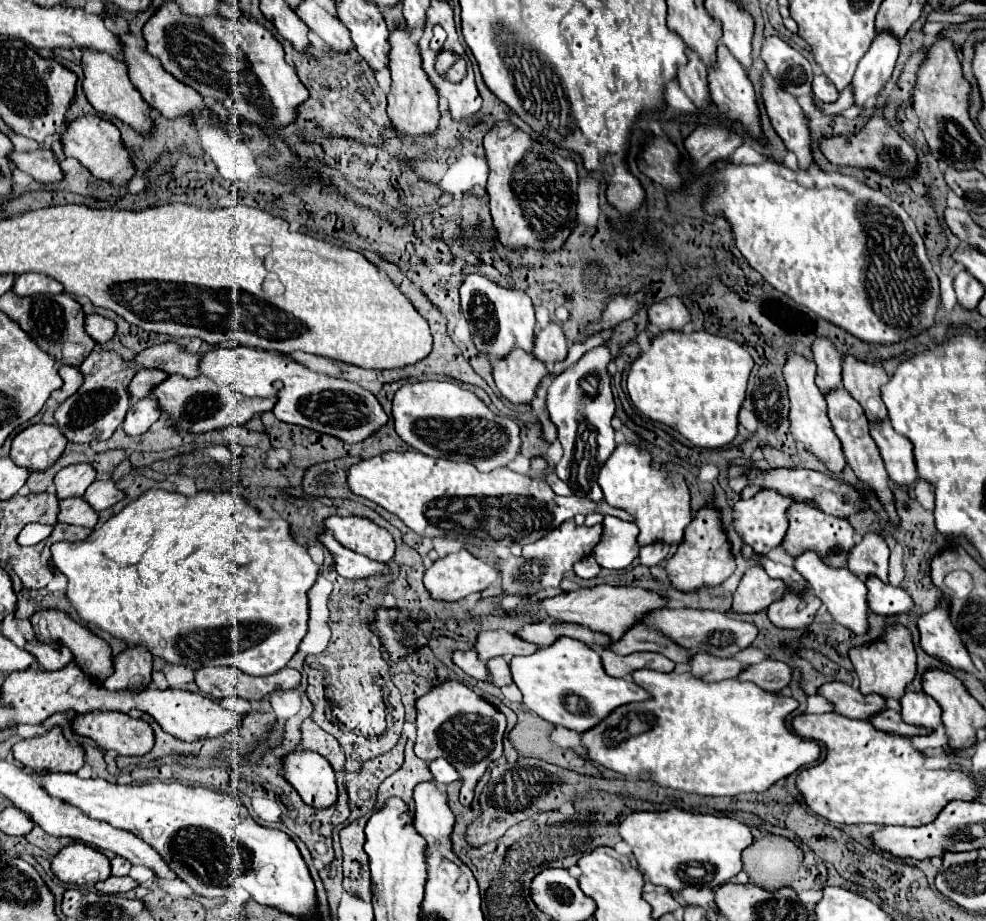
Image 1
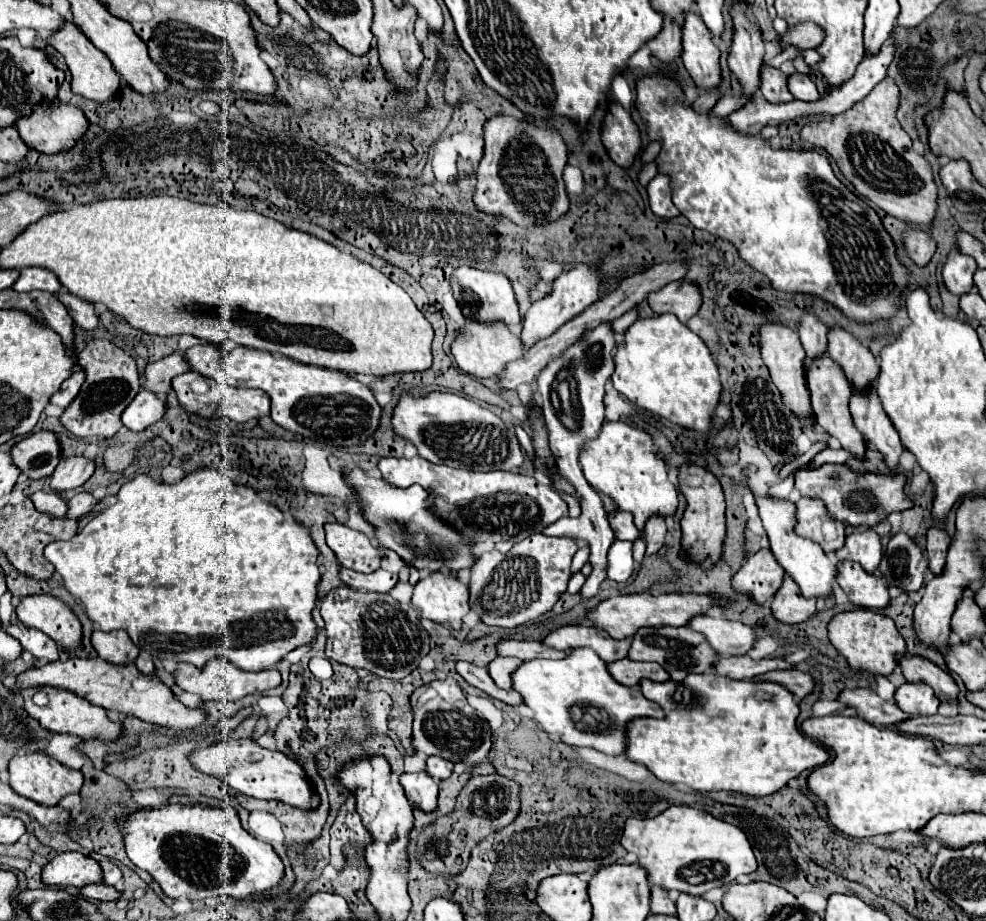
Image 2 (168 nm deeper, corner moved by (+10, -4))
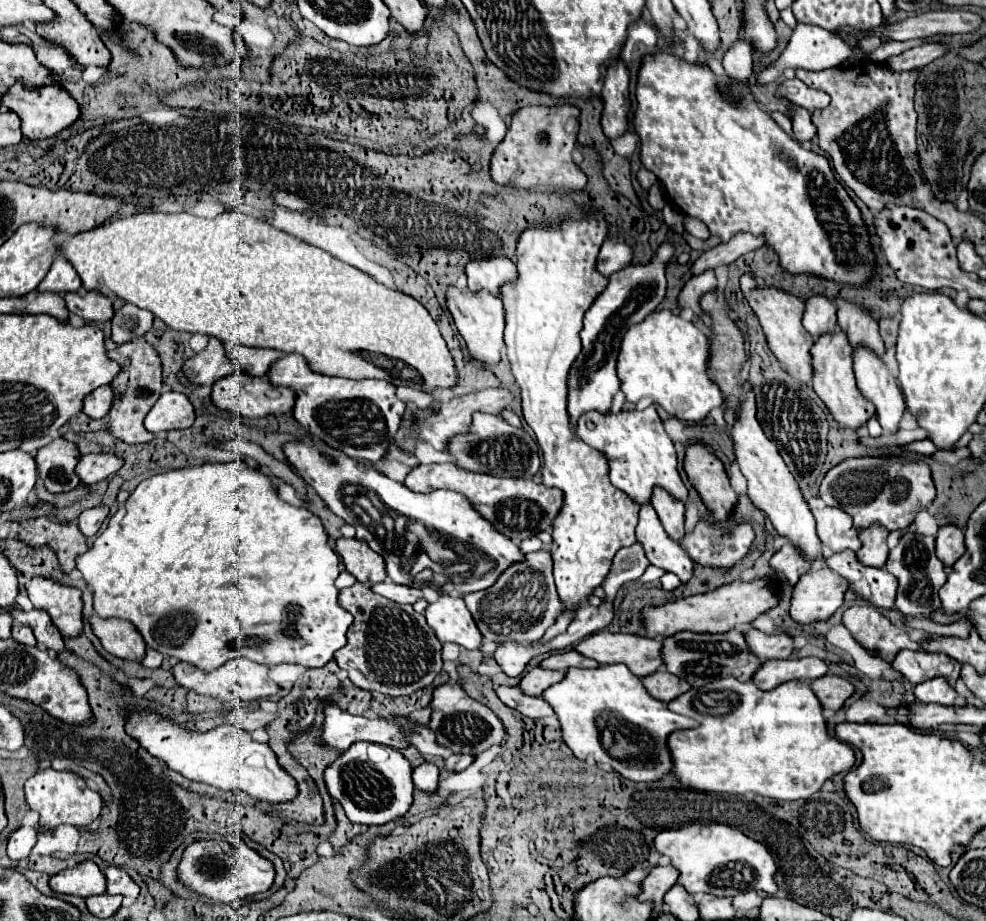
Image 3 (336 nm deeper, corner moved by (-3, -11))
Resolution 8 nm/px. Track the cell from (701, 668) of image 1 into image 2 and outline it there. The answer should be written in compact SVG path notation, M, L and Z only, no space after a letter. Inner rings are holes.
M740 655L740 657L720 657L718 665L714 665L714 673L728 679L752 679L756 675L762 675L774 669L790 669L790 667L792 665L788 665L784 659L754 661L748 655Z

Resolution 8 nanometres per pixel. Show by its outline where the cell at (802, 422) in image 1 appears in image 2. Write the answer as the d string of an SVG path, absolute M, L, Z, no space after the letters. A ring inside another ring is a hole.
M764 325L760 331L760 339L762 339L762 359L766 363L766 367L770 369L770 377L774 381L774 385L778 387L778 391L782 393L782 401L786 401L786 409L790 409L798 421L804 425L814 425L814 411L810 409L810 393L806 389L806 367L804 367L804 349L800 345L798 333L794 329L782 327L782 325Z

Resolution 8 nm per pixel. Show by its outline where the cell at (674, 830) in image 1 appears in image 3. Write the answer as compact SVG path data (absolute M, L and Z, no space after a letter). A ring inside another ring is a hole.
M689 824L677 830L663 830L655 838L655 848L671 858L671 864L681 872L679 884L691 894L709 892L715 896L735 896L749 888L767 894L777 892L773 880L777 864L771 852L737 828L725 824Z

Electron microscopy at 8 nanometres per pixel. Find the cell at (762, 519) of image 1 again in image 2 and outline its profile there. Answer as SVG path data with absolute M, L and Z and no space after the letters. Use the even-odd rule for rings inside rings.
M790 475L788 479L784 479L784 481L780 481L778 485L772 485L770 489L768 489L768 497L774 497L774 499L788 499L788 495L790 495L790 491L794 489L794 475Z

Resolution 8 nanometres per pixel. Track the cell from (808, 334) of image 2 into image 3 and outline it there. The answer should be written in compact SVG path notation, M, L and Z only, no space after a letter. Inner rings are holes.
M819 294L809 296L805 302L805 314L803 314L805 330L809 330L813 338L825 332L835 332L837 330L835 312L837 312L835 304L825 296L819 296Z

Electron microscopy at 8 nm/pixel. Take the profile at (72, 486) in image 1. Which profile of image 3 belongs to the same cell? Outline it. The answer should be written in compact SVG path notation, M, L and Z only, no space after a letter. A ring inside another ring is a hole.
M99 452L99 454L87 454L77 464L77 474L83 484L95 484L111 474L115 474L123 466L123 458L111 452Z

